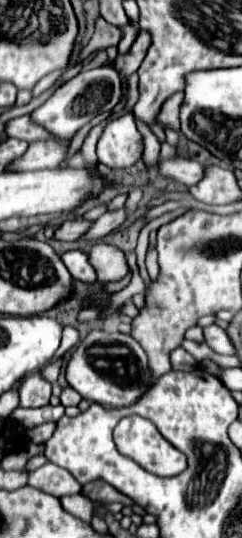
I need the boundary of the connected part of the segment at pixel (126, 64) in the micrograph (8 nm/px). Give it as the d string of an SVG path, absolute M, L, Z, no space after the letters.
M140 31L138 37L136 37L136 41L134 41L134 45L130 47L130 51L116 57L114 67L116 67L116 71L122 75L124 81L128 81L128 77L138 71L140 63L142 63L144 57L146 57L148 47L150 47L150 33L148 33L148 31Z

